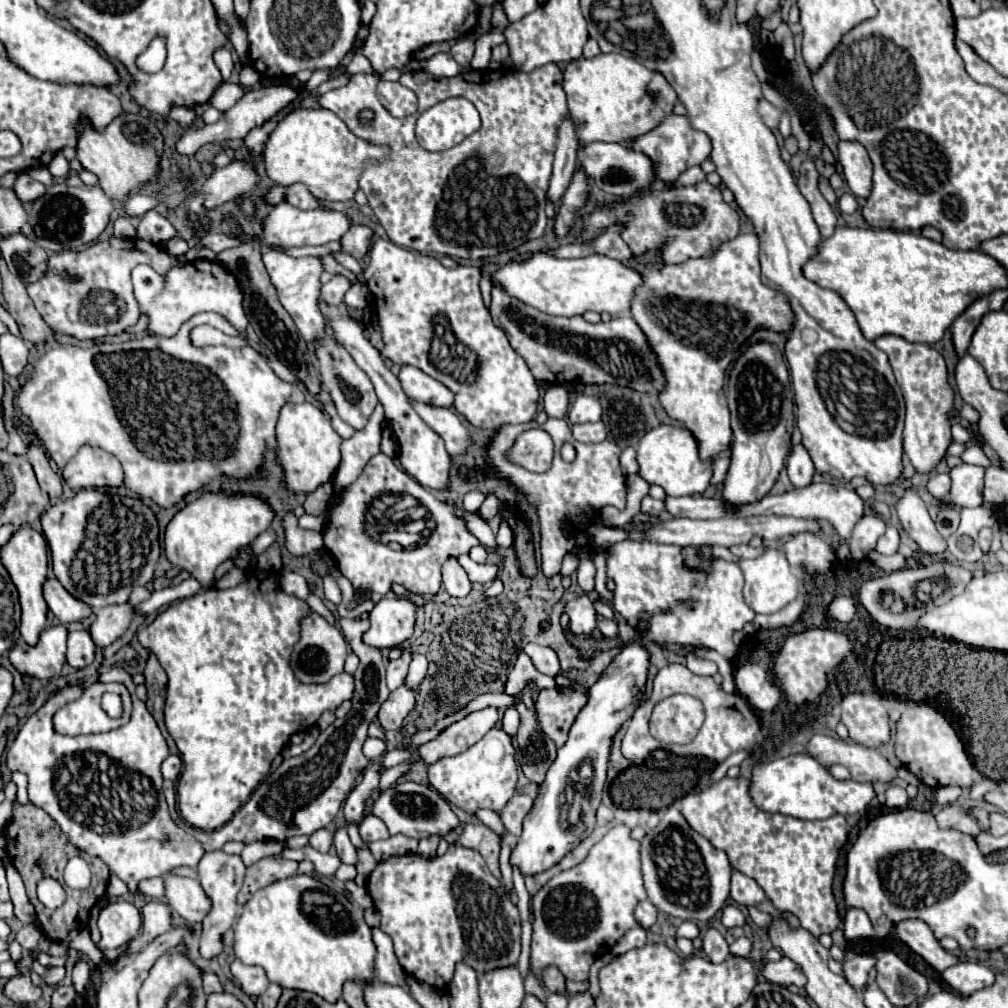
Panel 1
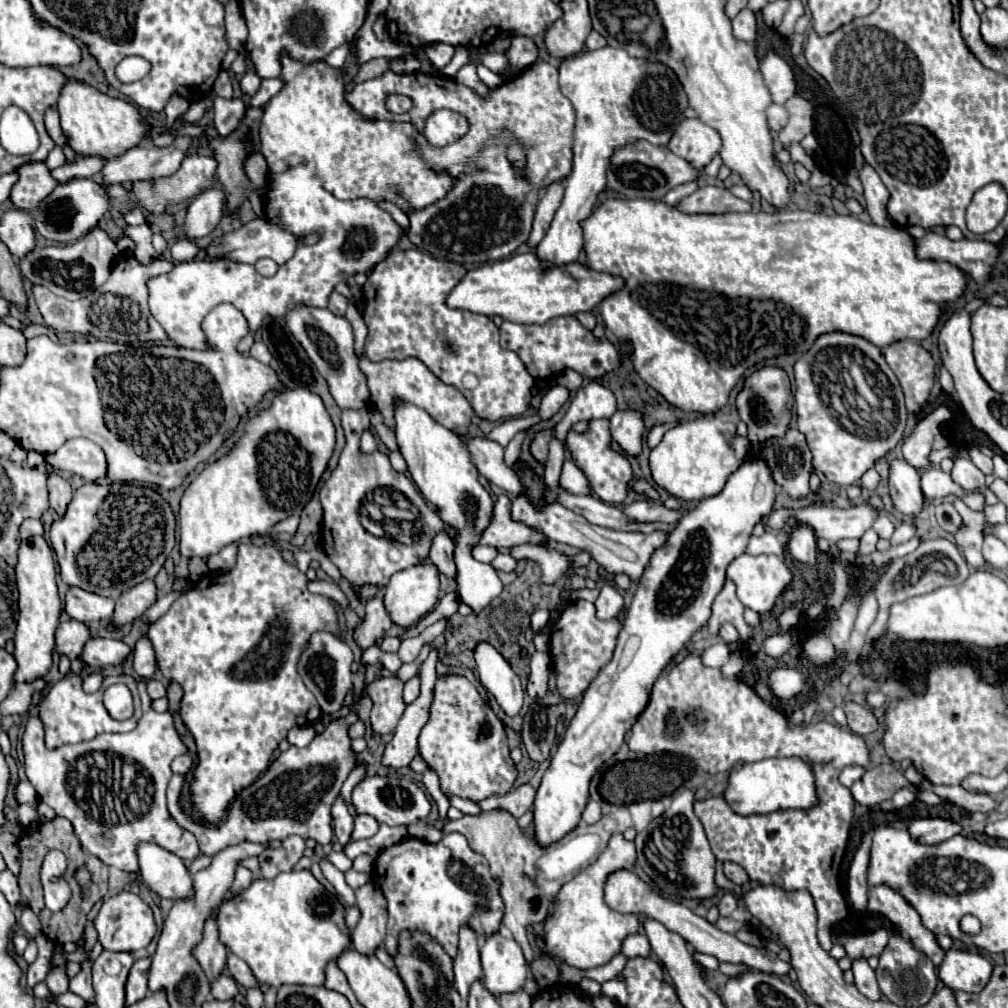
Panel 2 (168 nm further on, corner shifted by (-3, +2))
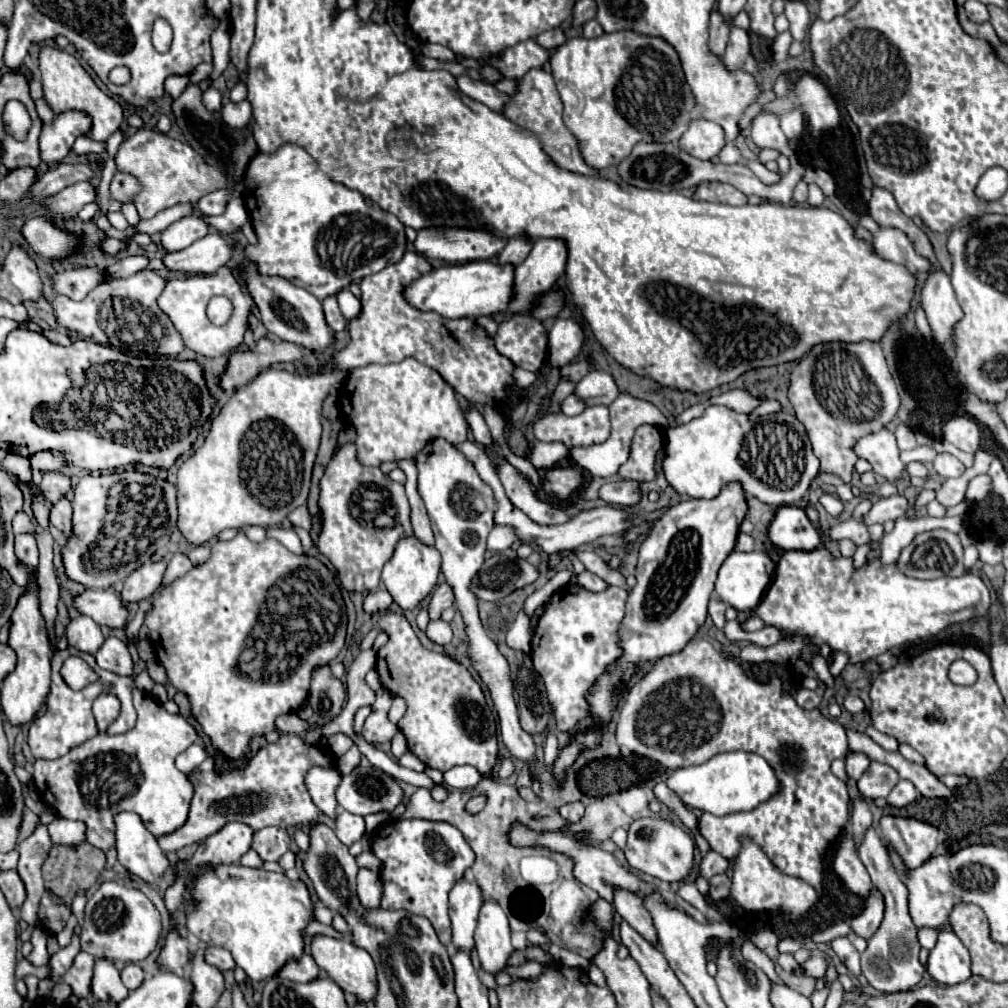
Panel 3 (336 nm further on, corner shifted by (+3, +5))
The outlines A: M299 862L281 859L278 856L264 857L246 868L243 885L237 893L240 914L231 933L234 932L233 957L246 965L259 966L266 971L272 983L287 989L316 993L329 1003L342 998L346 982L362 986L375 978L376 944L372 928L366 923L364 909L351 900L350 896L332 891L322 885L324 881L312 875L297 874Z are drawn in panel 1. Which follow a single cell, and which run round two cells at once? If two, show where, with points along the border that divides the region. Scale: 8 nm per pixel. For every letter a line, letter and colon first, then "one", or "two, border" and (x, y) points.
A: two, border (296, 874), (276, 880), (259, 889), (241, 906)

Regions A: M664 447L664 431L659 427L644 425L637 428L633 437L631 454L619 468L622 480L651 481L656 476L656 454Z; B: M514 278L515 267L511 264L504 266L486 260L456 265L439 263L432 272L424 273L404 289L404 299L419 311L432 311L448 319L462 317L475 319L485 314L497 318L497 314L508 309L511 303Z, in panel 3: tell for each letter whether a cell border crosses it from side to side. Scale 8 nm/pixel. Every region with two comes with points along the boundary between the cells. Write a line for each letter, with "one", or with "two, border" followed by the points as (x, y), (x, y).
A: one
B: one

